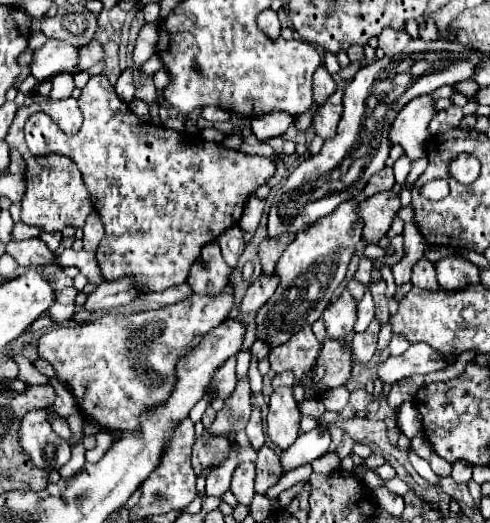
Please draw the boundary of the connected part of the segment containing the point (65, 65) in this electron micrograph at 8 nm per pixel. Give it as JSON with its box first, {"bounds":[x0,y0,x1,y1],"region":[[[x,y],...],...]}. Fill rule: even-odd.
{"bounds":[31,40,79,82],"region":[[[47,40],[41,48],[33,50],[31,60],[31,76],[35,76],[39,82],[53,78],[55,74],[69,72],[77,66],[79,56],[77,50],[61,40]]]}

